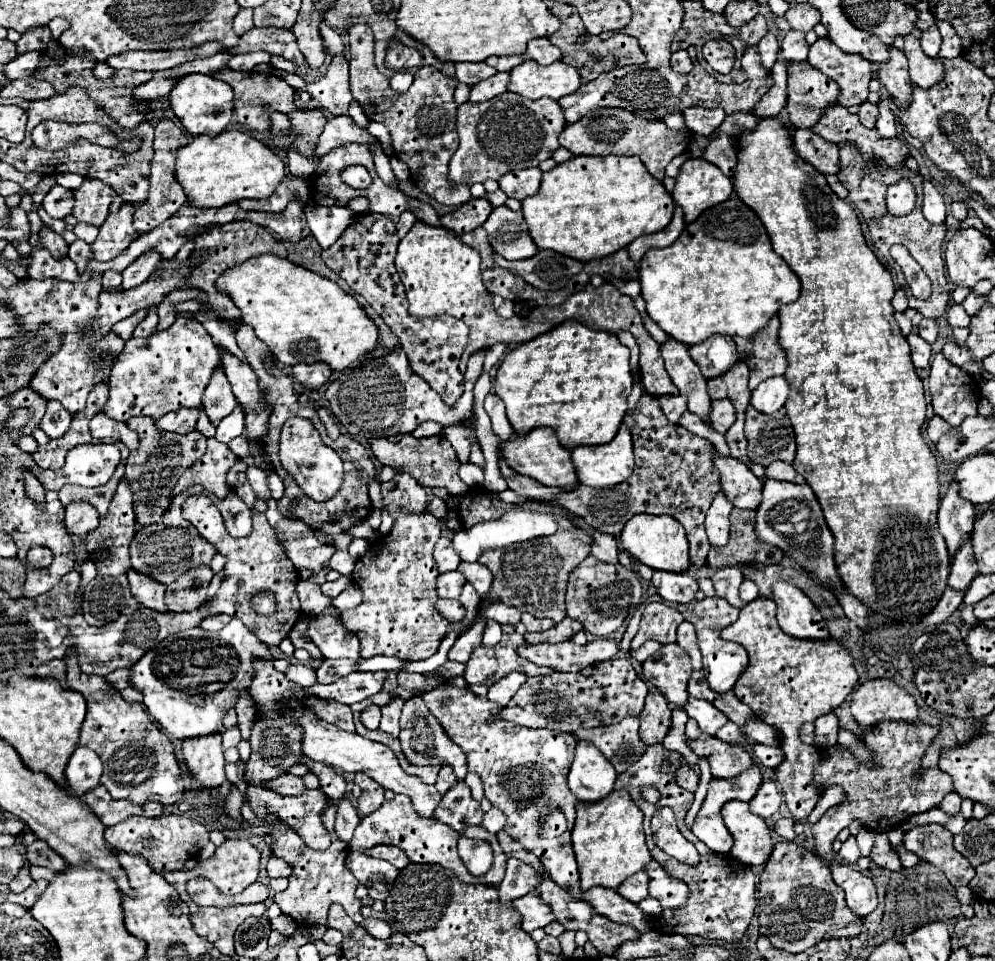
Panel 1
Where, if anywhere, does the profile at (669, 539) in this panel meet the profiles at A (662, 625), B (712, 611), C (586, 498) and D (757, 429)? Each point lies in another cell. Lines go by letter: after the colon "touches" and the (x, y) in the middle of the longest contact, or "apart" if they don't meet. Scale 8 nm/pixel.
A: apart
B: apart
C: touches (672, 518)
D: apart

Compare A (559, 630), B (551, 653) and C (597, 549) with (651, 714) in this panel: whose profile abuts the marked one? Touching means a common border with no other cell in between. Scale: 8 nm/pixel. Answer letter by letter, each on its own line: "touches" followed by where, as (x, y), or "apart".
A: apart
B: apart
C: apart

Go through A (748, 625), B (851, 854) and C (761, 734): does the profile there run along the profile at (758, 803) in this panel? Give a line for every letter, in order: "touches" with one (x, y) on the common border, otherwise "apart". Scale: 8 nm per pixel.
A: touches (780, 792)
B: apart
C: apart

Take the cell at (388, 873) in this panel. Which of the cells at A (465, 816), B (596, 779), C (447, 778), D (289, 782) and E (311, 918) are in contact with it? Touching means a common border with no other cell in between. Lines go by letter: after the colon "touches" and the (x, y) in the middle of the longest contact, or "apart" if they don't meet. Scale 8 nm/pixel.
A: apart
B: apart
C: apart
D: apart
E: touches (350, 870)

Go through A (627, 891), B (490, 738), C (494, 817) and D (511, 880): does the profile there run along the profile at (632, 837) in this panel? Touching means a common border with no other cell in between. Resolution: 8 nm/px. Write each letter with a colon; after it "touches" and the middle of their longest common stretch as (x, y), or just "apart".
A: touches (628, 877)
B: touches (576, 861)
C: apart
D: apart

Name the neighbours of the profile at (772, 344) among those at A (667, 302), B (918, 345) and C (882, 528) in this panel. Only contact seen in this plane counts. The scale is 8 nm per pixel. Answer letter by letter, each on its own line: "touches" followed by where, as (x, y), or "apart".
A: touches (757, 330)
B: apart
C: touches (780, 345)

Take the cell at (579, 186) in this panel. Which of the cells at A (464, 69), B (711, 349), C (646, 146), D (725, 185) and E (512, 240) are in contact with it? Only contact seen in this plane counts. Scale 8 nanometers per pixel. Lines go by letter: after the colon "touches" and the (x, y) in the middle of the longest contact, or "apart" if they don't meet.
A: apart
B: apart
C: touches (626, 156)
D: touches (673, 199)
E: touches (528, 231)

